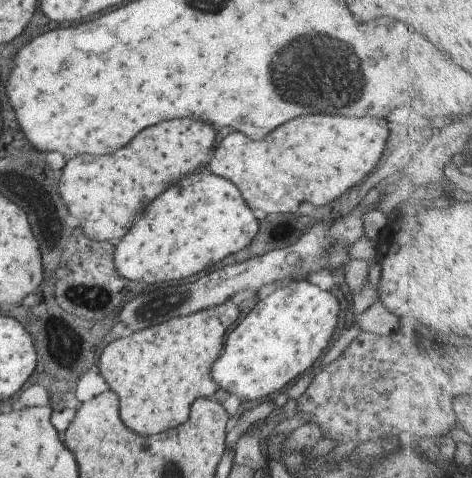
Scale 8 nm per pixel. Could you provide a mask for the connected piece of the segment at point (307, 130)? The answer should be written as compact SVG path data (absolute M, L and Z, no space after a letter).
M301 115L280 125L272 133L254 141L234 131L214 147L208 167L212 174L227 179L238 189L246 205L262 209L264 213L294 213L300 203L314 207L334 203L344 191L362 181L370 171L372 174L385 159L385 143L390 131L384 119L376 117L338 117L338 115Z

